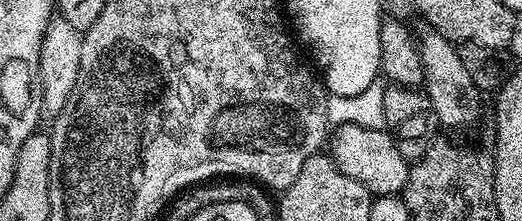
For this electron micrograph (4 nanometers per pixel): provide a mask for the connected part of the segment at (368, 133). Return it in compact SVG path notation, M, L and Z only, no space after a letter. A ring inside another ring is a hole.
M341 123L331 132L330 157L336 167L346 173L346 177L354 177L354 181L362 181L373 196L400 195L408 180L409 160L405 159L399 143L387 130L379 127L363 127L353 123Z

